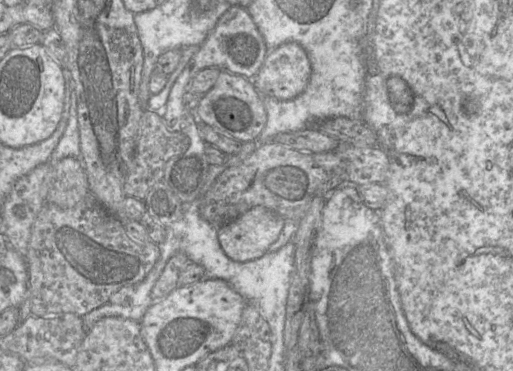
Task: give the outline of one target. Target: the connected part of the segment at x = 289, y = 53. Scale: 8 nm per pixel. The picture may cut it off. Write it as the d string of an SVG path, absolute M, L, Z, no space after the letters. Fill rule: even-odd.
M287 42L269 50L252 81L262 96L291 100L304 92L311 72L311 63L304 48L296 42Z

